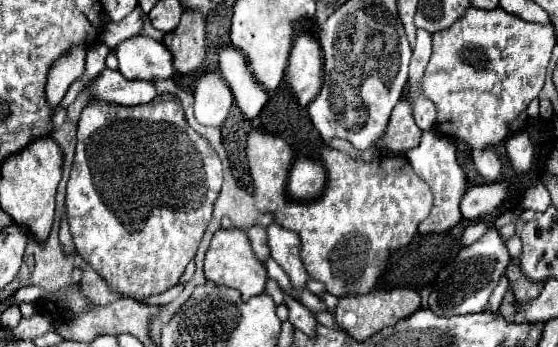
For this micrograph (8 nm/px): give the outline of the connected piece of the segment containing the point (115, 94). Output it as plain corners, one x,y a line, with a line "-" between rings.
108,68
92,80
88,88
92,90
90,100
106,100
122,106
148,104
156,98
156,88
154,84
148,84
148,80
126,80
120,72

